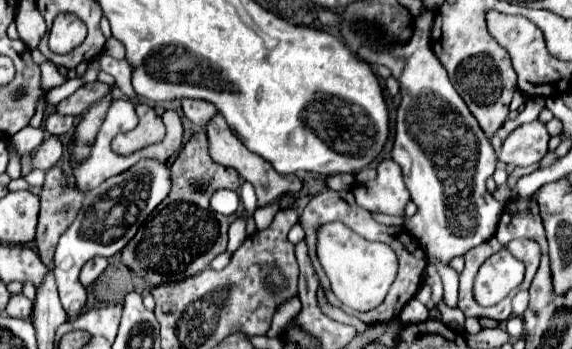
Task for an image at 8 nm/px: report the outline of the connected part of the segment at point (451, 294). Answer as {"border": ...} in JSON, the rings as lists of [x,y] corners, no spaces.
{"border":[[[432,257],[428,258],[428,262],[434,263],[434,265],[438,267],[440,275],[442,275],[446,305],[448,305],[448,307],[456,307],[456,303],[458,303],[458,273],[456,273],[452,267],[442,265],[442,263],[438,263],[438,261],[432,259]]]}

